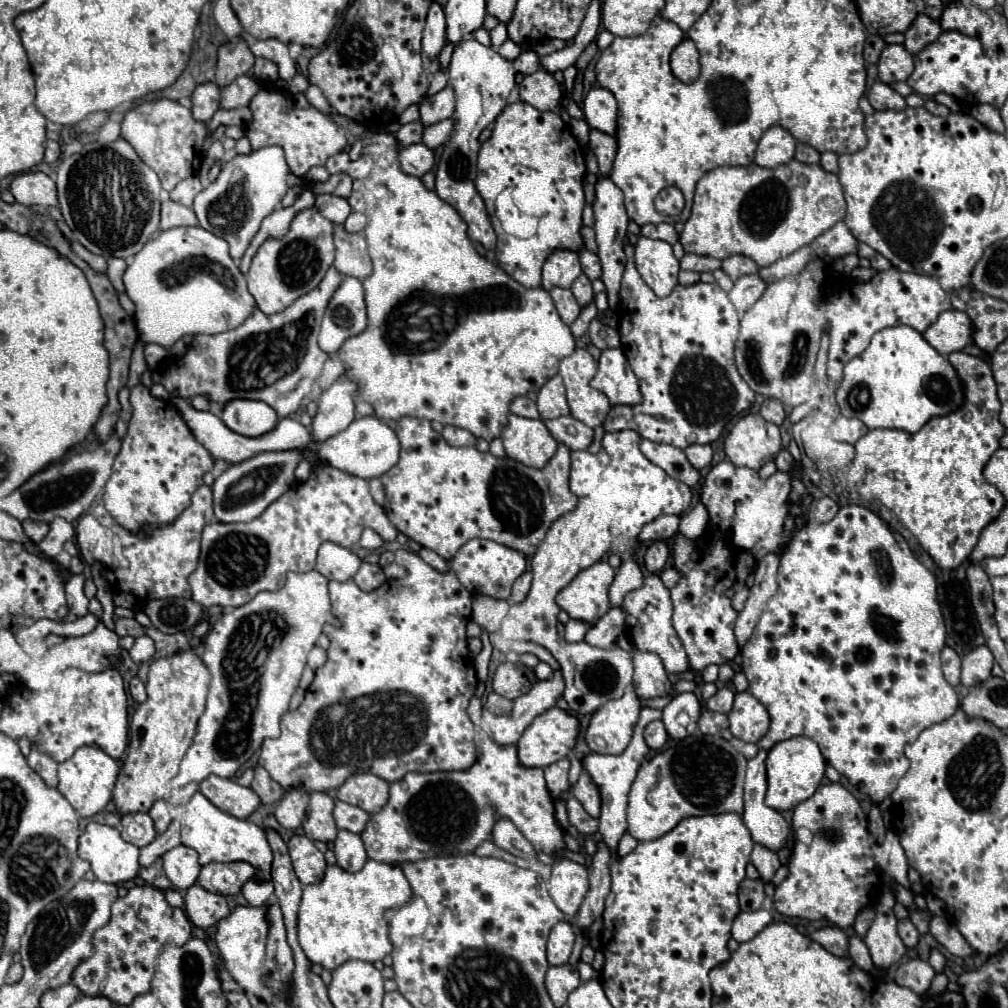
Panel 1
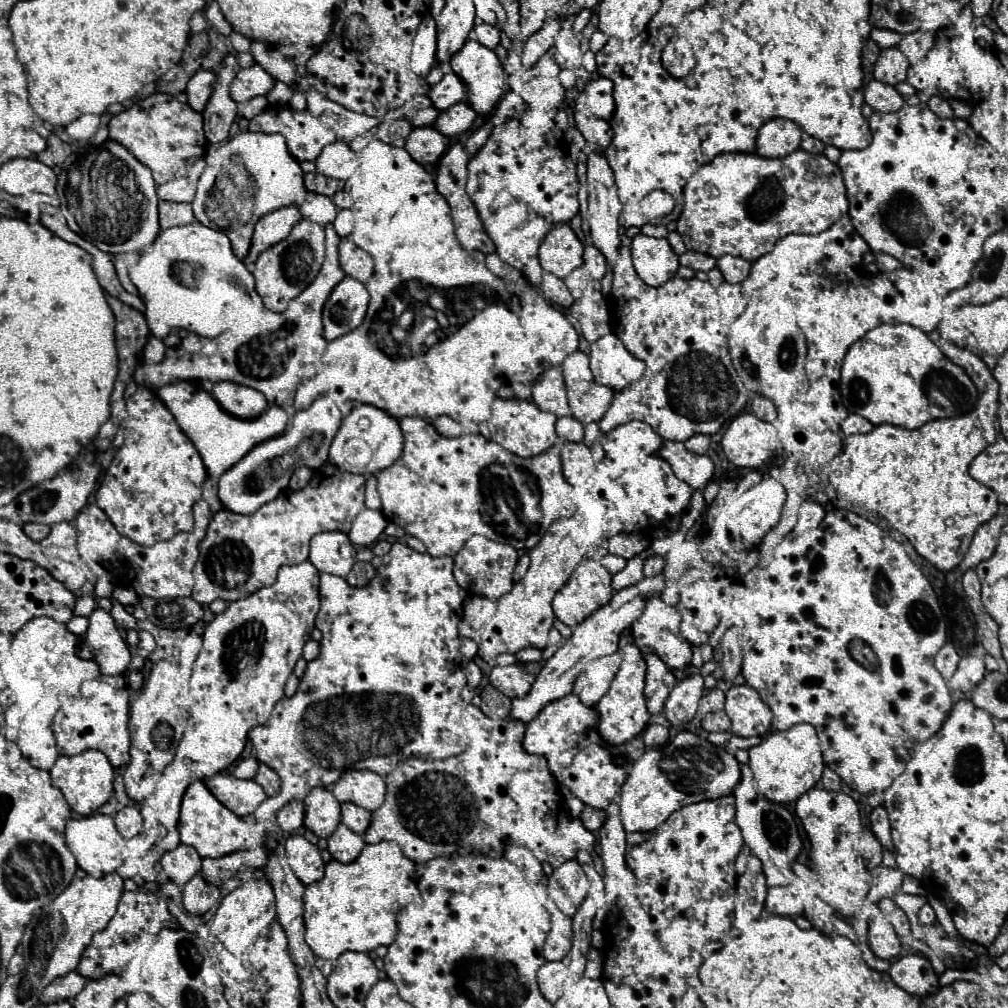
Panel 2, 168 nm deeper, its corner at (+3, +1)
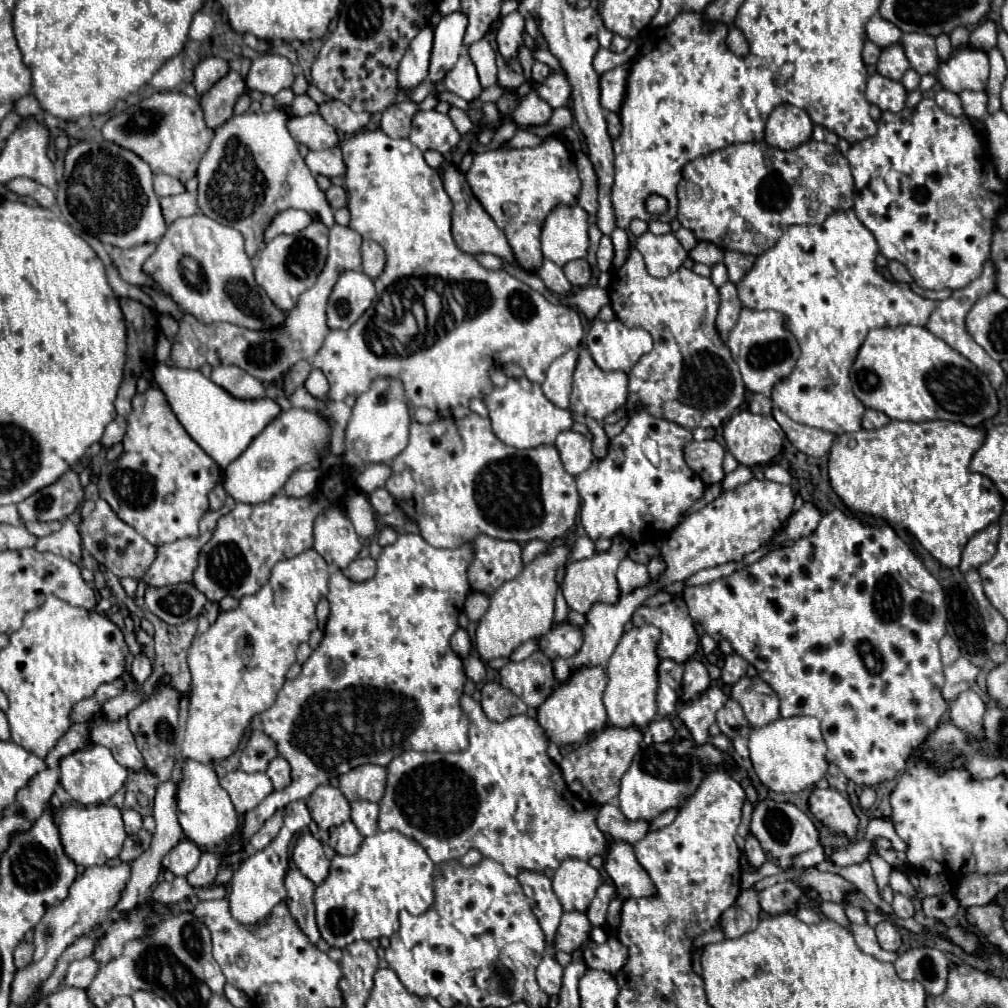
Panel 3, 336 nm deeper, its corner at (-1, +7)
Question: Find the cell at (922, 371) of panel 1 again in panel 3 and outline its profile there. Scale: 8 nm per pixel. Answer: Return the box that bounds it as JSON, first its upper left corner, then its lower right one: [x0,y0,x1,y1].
[851,326,999,428]

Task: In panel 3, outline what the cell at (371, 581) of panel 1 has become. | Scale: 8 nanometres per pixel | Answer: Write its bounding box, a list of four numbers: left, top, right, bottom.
[343,558,375,582]

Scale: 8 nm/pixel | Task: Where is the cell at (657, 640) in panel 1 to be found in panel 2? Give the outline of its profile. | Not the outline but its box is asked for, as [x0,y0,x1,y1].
[631,596,691,670]

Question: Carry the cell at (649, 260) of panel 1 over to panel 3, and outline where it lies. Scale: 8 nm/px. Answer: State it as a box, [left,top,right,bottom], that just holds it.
[635,230,687,278]

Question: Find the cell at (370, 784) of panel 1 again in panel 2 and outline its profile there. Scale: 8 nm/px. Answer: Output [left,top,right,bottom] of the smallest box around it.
[333,770,385,812]

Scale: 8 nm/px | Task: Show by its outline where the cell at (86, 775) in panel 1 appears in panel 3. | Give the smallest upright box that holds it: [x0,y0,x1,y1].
[59,746,127,804]

